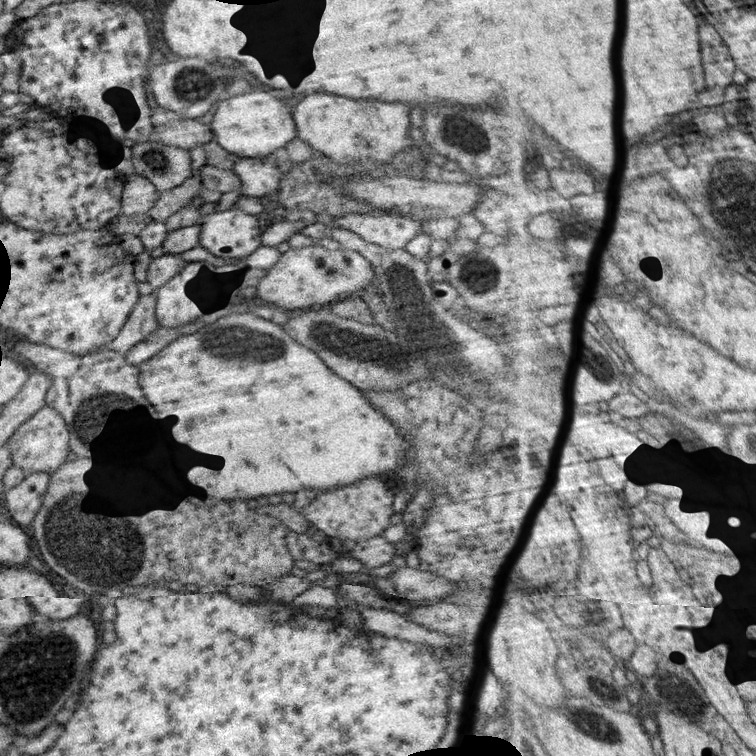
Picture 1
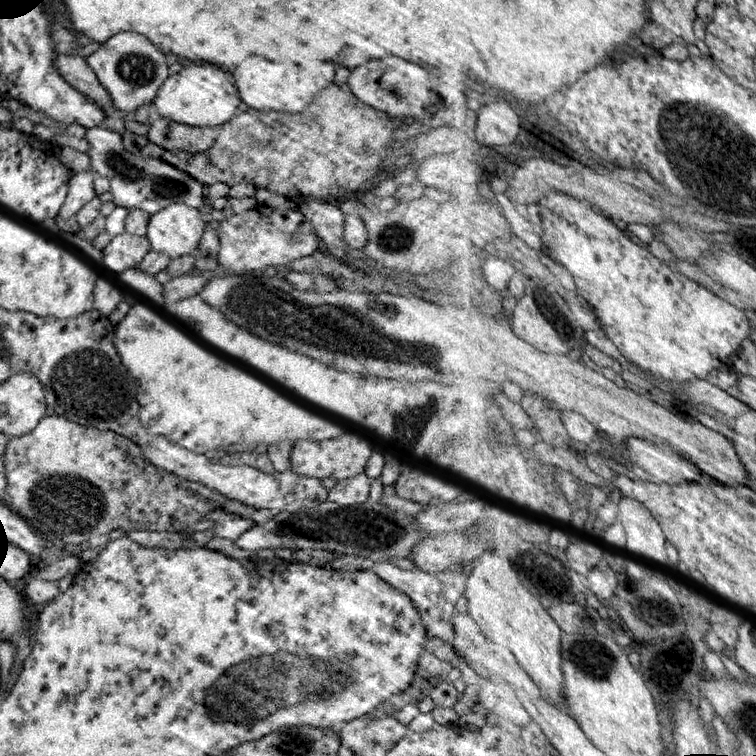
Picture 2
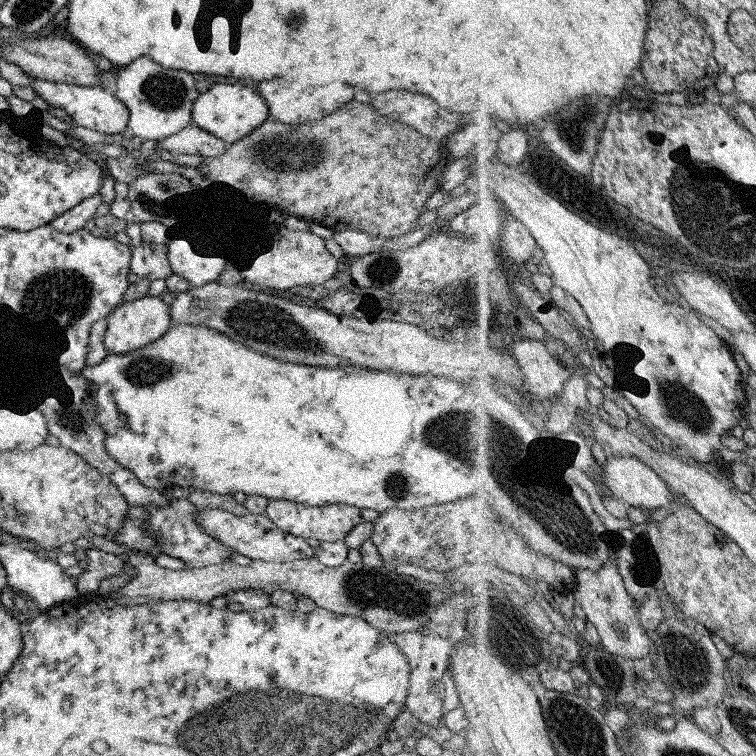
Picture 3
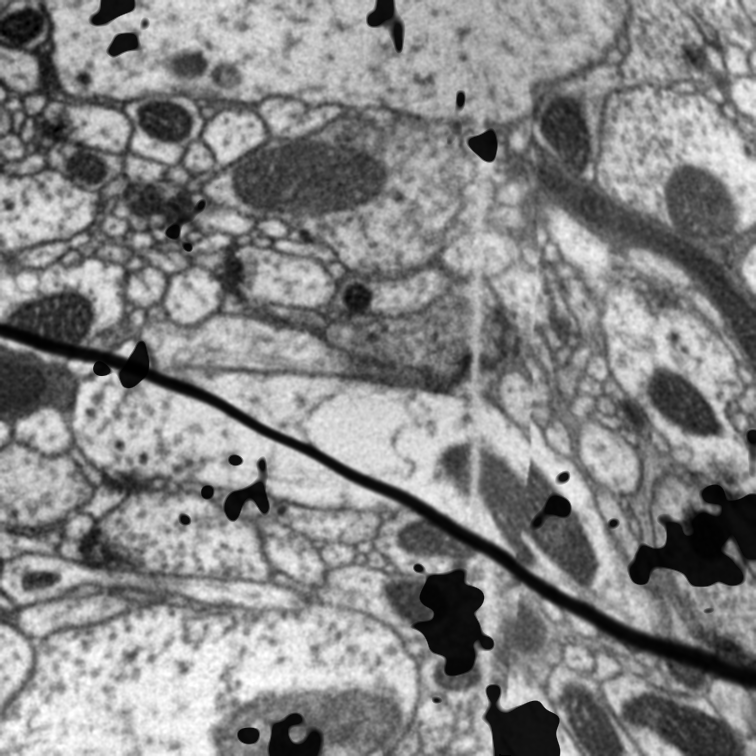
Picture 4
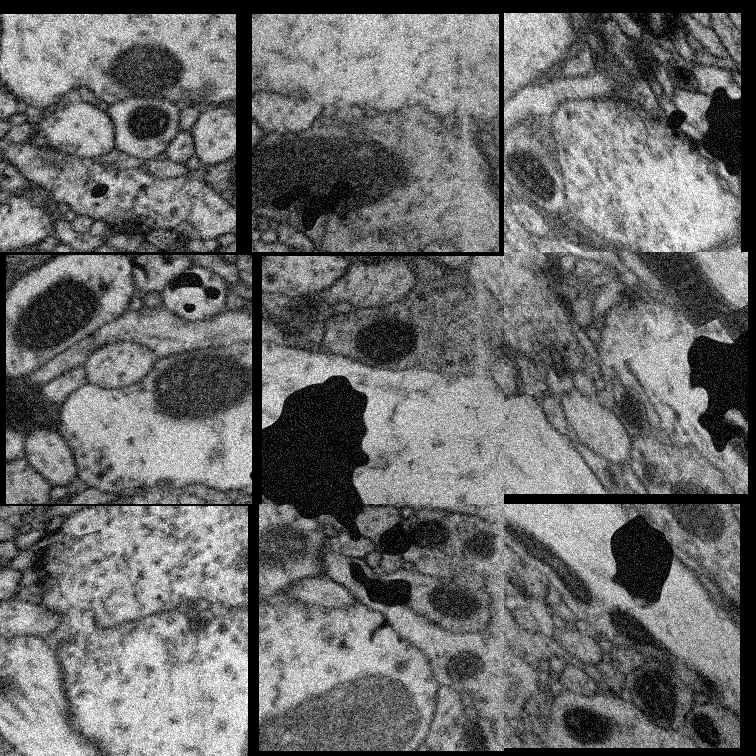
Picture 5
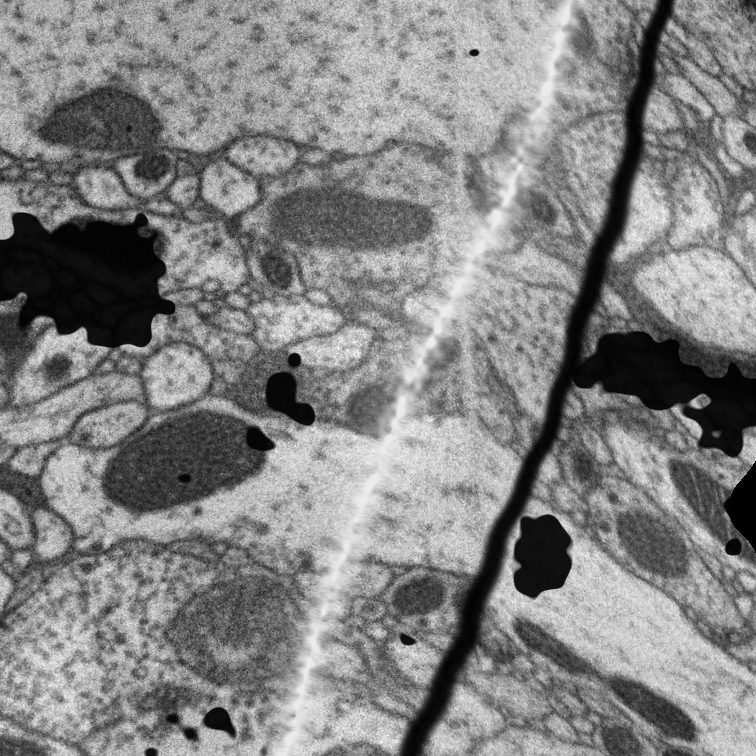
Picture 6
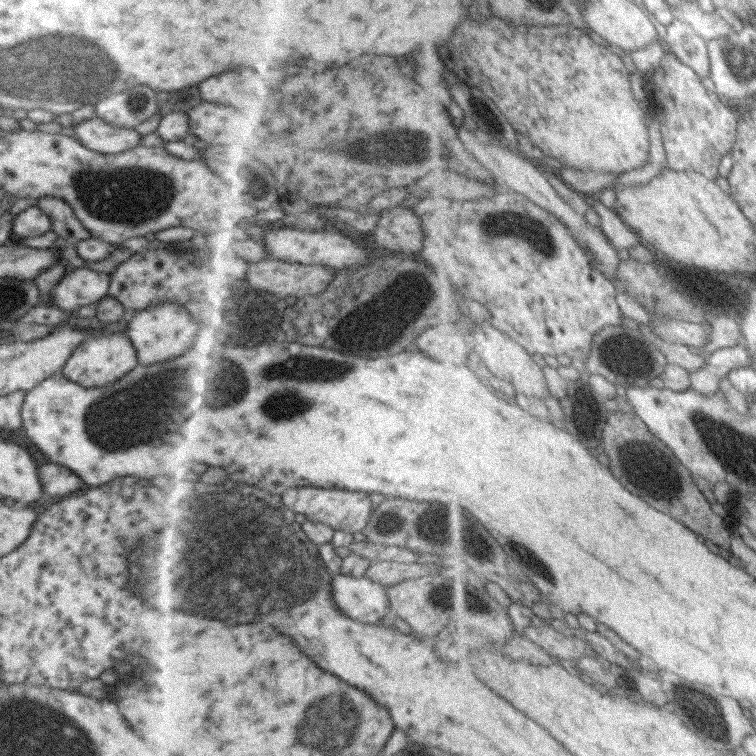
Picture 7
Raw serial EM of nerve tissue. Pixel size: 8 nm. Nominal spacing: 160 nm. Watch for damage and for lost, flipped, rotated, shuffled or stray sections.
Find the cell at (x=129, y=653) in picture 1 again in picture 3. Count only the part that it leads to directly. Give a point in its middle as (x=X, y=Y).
(x=115, y=701)

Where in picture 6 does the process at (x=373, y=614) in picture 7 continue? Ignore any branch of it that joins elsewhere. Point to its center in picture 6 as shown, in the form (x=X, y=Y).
(x=338, y=661)

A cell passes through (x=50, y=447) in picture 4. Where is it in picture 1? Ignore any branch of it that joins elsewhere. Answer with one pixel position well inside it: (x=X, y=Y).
(x=41, y=444)

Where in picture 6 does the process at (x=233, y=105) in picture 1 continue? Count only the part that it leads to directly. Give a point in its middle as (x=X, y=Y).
(x=228, y=189)

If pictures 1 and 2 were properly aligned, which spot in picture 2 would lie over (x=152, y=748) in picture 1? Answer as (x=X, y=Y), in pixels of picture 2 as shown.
(x=110, y=709)

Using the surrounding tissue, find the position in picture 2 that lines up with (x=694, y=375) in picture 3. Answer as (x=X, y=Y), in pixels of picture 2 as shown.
(x=683, y=327)

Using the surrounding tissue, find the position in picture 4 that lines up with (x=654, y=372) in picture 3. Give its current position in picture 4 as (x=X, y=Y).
(x=652, y=366)

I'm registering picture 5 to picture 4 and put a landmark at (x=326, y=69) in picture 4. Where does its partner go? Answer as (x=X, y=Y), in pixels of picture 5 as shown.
(x=312, y=67)

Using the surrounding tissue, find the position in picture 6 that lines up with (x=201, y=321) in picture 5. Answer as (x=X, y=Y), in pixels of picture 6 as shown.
(x=182, y=378)

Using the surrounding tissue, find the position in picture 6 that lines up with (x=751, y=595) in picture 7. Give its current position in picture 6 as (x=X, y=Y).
(x=745, y=667)

